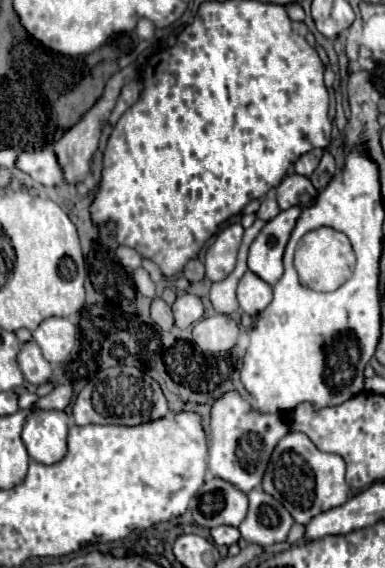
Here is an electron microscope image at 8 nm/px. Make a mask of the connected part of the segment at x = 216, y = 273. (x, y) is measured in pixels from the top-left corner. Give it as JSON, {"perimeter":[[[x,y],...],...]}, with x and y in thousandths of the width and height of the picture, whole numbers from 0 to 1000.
{"perimeter":[[[603,393],[561,414],[530,456],[535,488],[545,495],[577,495],[592,481],[603,481],[603,474],[613,470],[613,449],[629,428],[629,414],[634,400],[623,393]]]}

